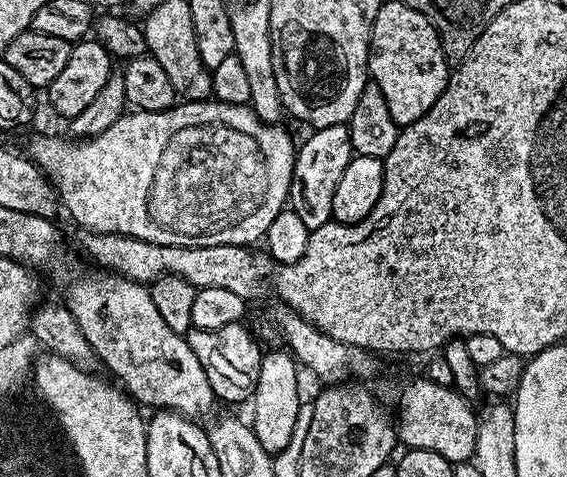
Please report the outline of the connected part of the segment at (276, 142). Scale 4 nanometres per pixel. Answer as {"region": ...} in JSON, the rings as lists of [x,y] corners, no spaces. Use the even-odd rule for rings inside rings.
{"region":[[[182,101],[167,108],[166,111],[150,112],[134,109],[129,113],[123,113],[115,123],[108,125],[108,129],[104,129],[104,133],[83,138],[81,141],[66,139],[57,139],[54,135],[36,136],[30,143],[29,158],[42,168],[57,187],[64,211],[67,211],[76,222],[83,223],[87,232],[100,235],[131,235],[133,239],[148,241],[156,245],[180,245],[181,247],[254,245],[257,244],[254,243],[257,239],[259,242],[265,236],[268,225],[272,225],[272,221],[276,221],[278,214],[287,206],[294,181],[296,143],[290,140],[289,133],[282,128],[282,125],[265,123],[253,109],[241,103]]]}

